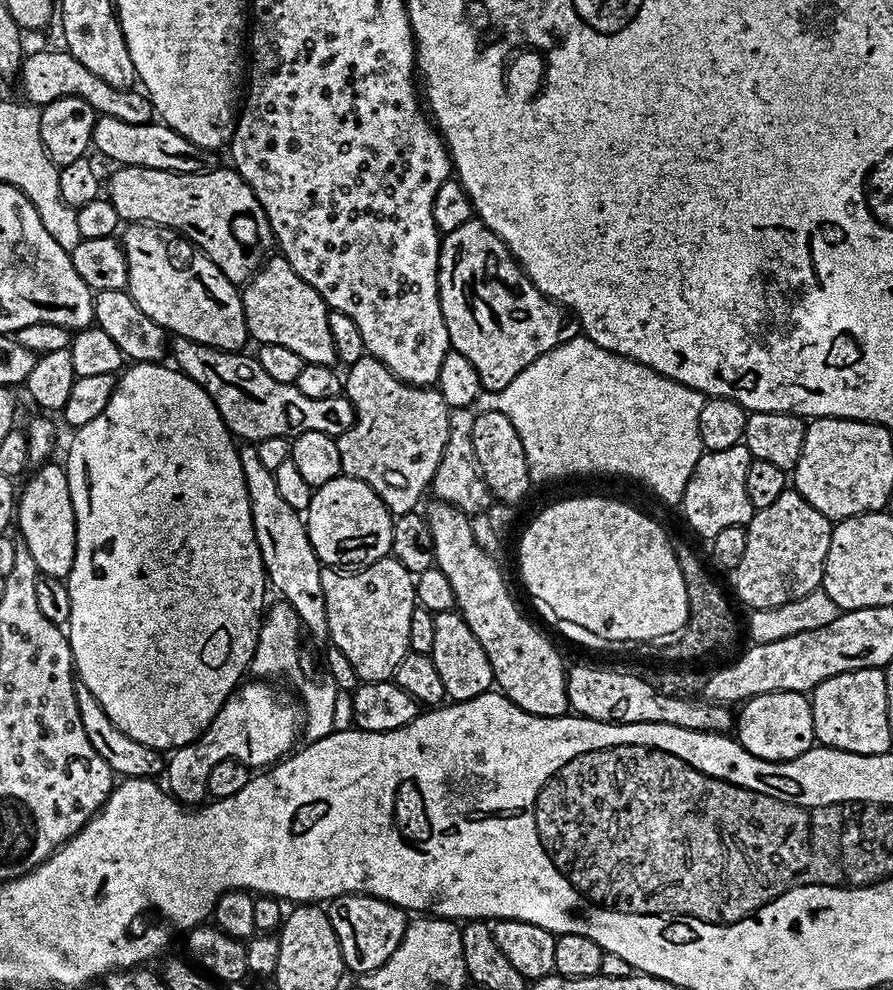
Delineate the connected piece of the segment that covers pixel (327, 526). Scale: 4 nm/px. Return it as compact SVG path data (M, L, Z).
M343 474L335 476L312 494L306 513L308 537L324 566L363 566L373 564L392 551L393 513L366 486L366 482Z

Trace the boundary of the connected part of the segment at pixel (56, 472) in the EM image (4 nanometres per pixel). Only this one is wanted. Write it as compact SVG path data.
M45 462L23 481L14 509L14 520L20 523L19 539L30 550L34 566L41 576L64 580L74 566L76 553L76 515L70 498L70 482L63 463Z

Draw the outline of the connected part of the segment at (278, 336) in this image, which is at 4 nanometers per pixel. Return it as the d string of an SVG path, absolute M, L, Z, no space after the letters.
M273 255L272 261L265 263L257 271L256 275L243 285L242 299L244 302L244 317L248 327L248 335L257 345L277 344L278 346L287 346L288 349L294 350L298 358L302 358L305 364L331 364L337 363L336 351L334 350L334 338L330 338L330 322L328 313L330 311L324 299L298 274L283 256Z

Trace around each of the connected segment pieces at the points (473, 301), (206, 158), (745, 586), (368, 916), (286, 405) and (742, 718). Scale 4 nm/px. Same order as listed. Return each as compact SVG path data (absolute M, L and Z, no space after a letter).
M478 218L462 222L462 226L458 226L458 230L447 233L441 239L440 257L438 258L438 294L440 295L440 309L442 310L442 318L446 322L451 351L462 354L462 358L467 358L470 366L474 366L474 370L478 370L480 387L486 392L497 392L510 386L510 382L514 382L514 378L518 374L522 374L522 370L526 370L526 366L530 366L530 362L534 362L542 354L554 350L565 340L573 340L578 335L577 317L570 314L569 309L565 308L563 304L557 304L549 296L543 296L534 286L534 282L530 282L528 275L521 270L520 263L512 257L512 251L504 245L502 238L498 238L498 234L494 234L494 230L490 230Z
M97 115L91 147L97 148L106 159L113 160L113 165L116 166L142 166L167 172L198 172L201 169L211 170L218 164L215 151L198 151L194 142L182 138L182 134L178 134L169 124L163 122L131 124L118 118Z
M786 490L778 494L778 499L771 506L757 508L752 513L752 520L746 525L746 554L742 554L742 562L731 573L732 588L736 591L735 599L748 607L748 610L758 608L773 608L786 602L794 602L794 598L802 598L815 588L821 587L824 578L824 563L826 550L830 550L833 521L823 516L802 494L795 490Z
M350 892L327 901L326 911L330 926L338 938L345 969L349 973L371 973L382 966L406 934L410 916L405 909L394 906L377 896L365 896L362 892Z
M181 336L175 337L170 344L171 359L176 359L175 367L210 394L225 426L233 437L241 441L259 442L271 436L294 438L306 430L318 430L338 437L353 427L352 404L344 394L334 398L306 398L295 384L274 382L274 378L262 370L255 355L244 355L243 351L223 352Z
M771 692L754 696L740 710L735 735L740 745L758 758L777 762L793 760L816 744L812 701L803 692Z

